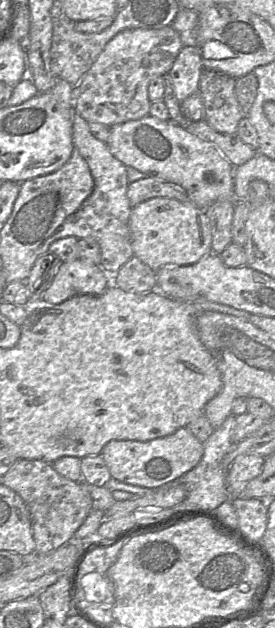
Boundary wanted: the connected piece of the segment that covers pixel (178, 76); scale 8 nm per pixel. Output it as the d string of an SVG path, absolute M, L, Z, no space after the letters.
M183 46L168 76L177 99L182 103L198 91L202 70L201 56L196 46Z

